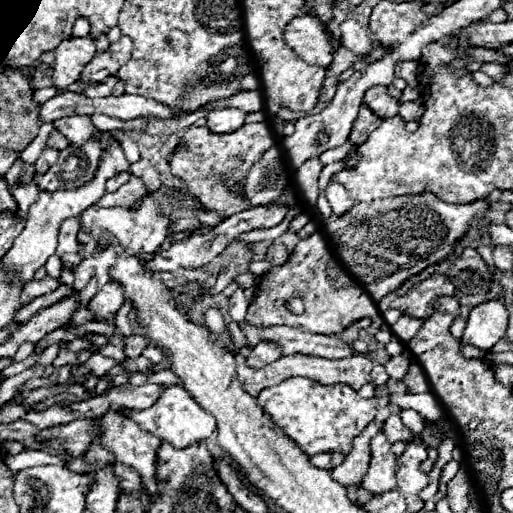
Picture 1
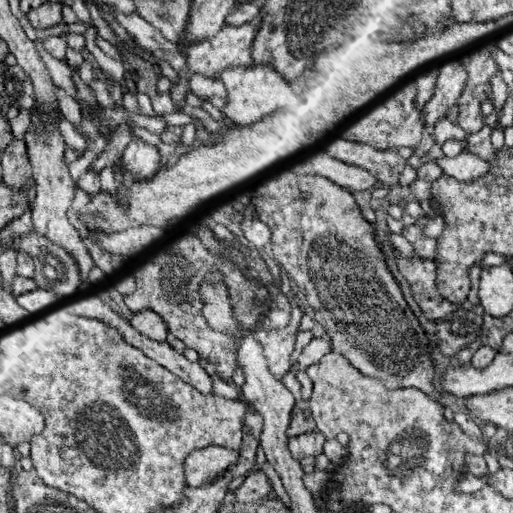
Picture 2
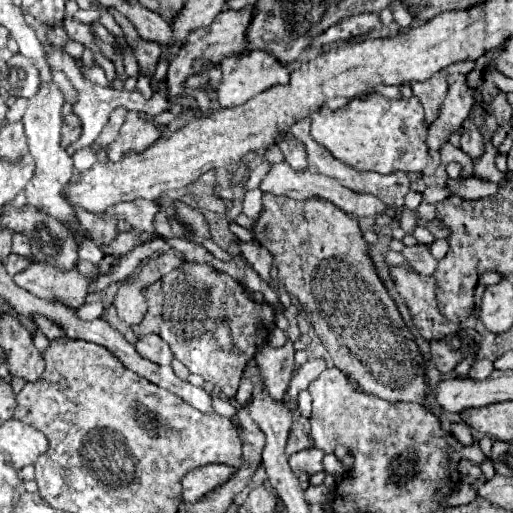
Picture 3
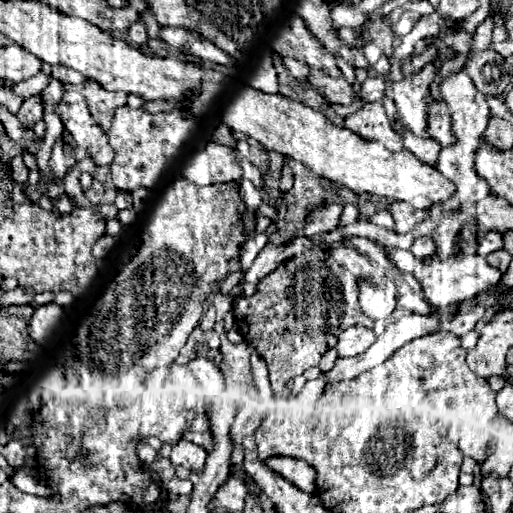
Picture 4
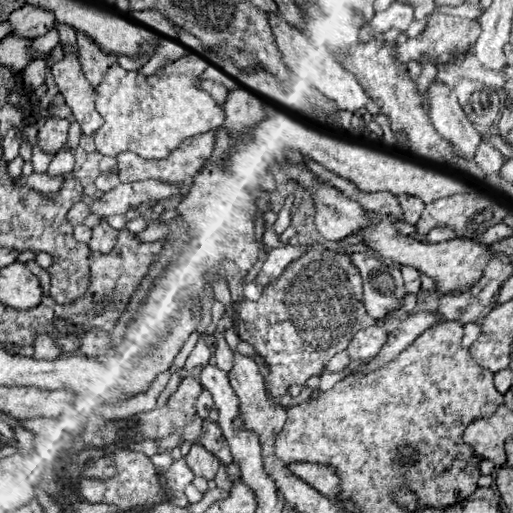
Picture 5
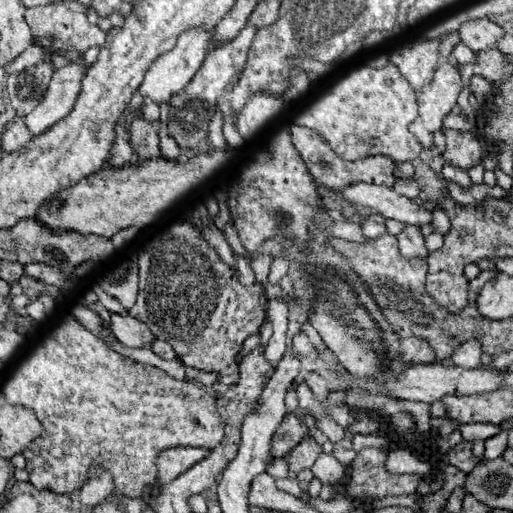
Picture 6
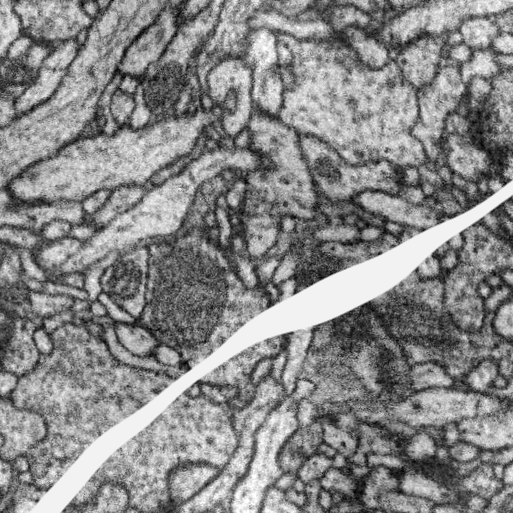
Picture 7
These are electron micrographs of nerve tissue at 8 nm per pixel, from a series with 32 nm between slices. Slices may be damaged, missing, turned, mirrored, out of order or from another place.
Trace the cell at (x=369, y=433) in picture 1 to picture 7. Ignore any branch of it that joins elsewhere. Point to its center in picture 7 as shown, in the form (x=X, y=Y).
(x=419, y=63)

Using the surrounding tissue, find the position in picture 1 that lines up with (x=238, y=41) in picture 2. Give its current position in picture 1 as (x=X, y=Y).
(x=138, y=452)

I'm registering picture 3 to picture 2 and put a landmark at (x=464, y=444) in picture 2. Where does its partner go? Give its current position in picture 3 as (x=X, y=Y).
(x=462, y=455)

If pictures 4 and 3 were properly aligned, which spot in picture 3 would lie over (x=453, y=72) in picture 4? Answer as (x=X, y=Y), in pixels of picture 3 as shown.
(x=55, y=78)

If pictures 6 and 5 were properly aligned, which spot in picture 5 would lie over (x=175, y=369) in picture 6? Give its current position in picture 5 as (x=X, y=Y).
(x=327, y=379)

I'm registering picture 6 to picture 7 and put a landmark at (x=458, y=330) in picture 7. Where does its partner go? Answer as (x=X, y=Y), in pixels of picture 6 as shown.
(x=441, y=307)

